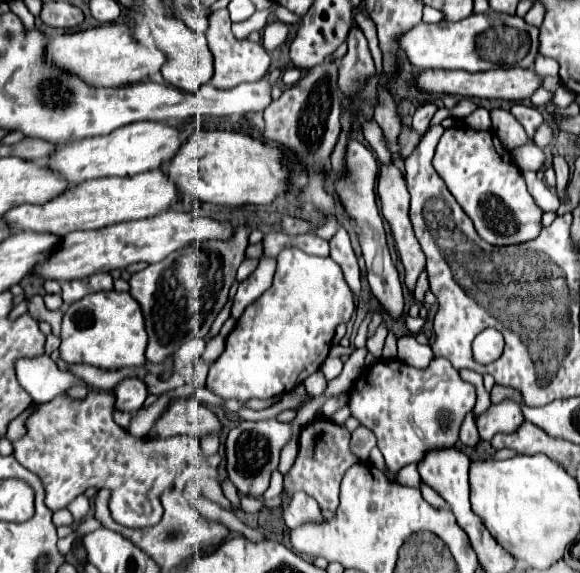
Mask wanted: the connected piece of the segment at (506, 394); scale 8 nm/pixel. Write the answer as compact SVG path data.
M493 386L491 390L491 404L499 404L501 400L515 400L515 402L521 402L521 392L519 390L513 390L513 388L503 388L503 386Z

